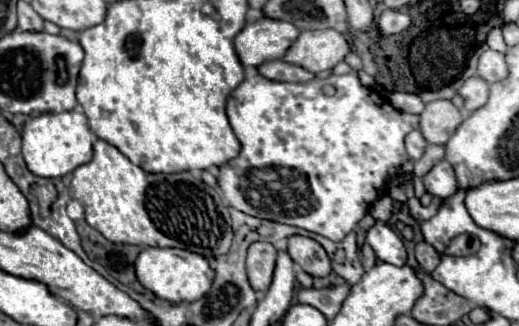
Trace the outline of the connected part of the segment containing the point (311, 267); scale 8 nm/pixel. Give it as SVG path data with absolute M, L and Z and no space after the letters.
M292 235L288 239L288 253L296 265L300 265L312 277L328 277L332 267L330 259L320 243L310 237Z

